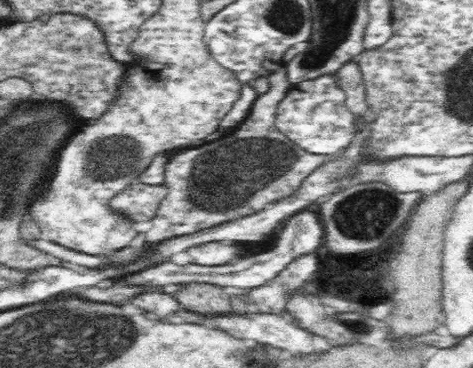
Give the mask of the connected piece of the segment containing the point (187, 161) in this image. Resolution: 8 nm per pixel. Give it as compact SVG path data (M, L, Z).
M284 65L268 77L270 79L270 91L260 95L254 101L254 107L248 115L248 119L236 127L234 131L226 133L224 137L212 141L212 143L200 143L196 147L184 147L172 153L166 153L164 163L164 181L170 187L170 193L160 201L156 217L150 221L152 227L148 233L140 233L136 241L132 243L134 249L142 249L138 259L134 259L128 265L114 263L108 257L98 255L82 255L76 251L70 251L66 247L60 247L56 243L50 243L46 239L38 241L22 241L28 247L34 247L42 253L54 255L62 261L70 261L82 267L88 267L90 271L106 271L116 269L120 277L130 277L136 273L142 273L146 269L156 267L156 249L168 241L168 239L180 239L184 235L194 235L196 231L206 231L210 227L216 227L226 221L234 221L242 215L256 213L264 209L268 203L280 201L282 197L292 195L308 175L318 171L322 165L330 163L334 155L314 155L286 139L276 129L276 111L280 101L286 97L286 91L292 87L286 79Z

